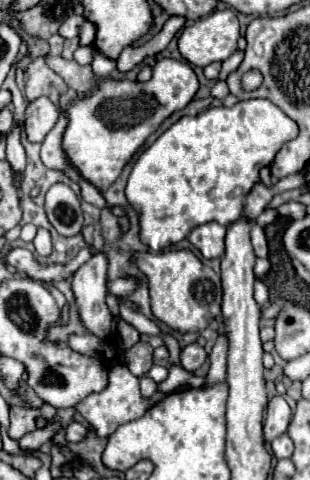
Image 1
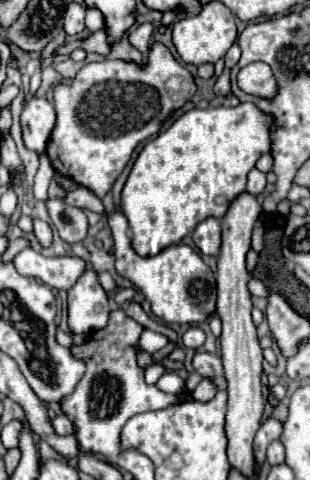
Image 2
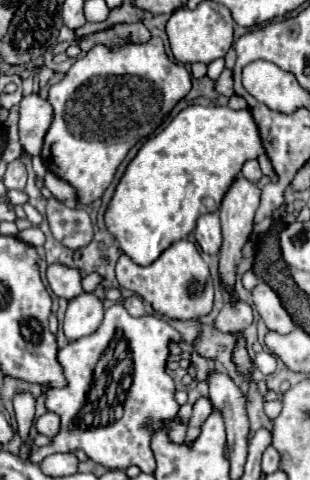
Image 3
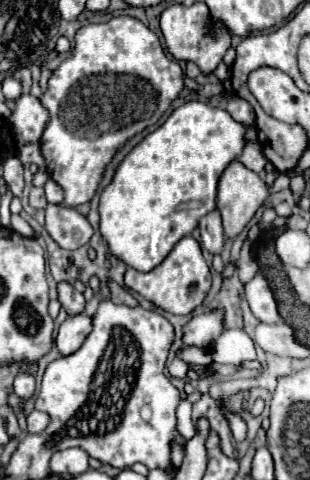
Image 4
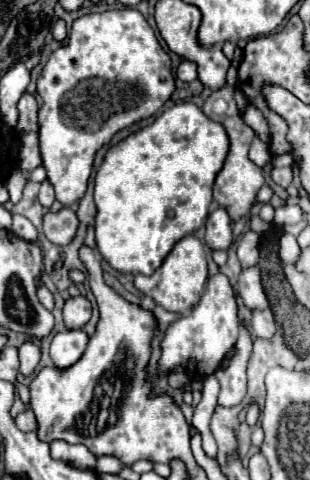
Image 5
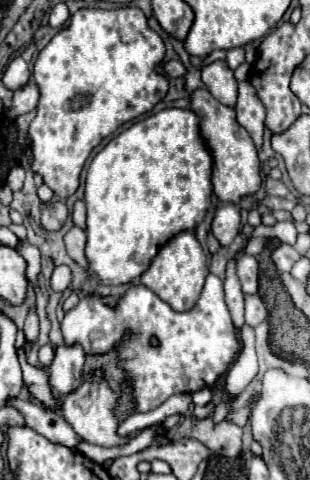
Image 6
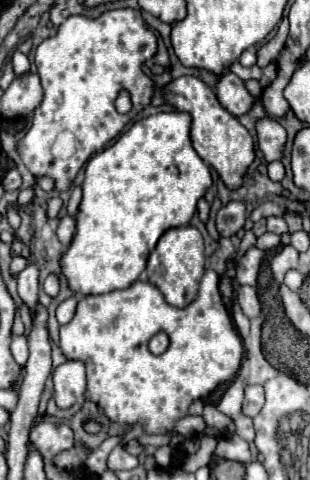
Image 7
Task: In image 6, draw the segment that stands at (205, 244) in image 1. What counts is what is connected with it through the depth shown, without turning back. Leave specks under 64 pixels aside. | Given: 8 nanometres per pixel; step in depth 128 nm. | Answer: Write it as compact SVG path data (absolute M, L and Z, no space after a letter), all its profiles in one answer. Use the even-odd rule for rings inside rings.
M224 204L216 210L212 220L212 234L222 246L228 246L240 232L240 208L236 204Z

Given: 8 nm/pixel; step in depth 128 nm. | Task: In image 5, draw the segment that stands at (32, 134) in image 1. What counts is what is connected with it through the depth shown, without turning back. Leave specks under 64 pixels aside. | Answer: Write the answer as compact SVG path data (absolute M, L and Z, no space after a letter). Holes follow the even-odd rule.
M24 92L20 102L18 102L18 110L20 110L18 128L36 132L38 130L38 104L36 104L36 98L32 94Z

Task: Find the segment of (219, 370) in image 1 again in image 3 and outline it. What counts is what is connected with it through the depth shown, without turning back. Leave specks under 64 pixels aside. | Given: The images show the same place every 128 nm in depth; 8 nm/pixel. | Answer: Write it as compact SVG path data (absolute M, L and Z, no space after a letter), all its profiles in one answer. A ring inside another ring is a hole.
M200 398L194 404L194 412L192 412L192 418L188 424L188 432L186 432L186 444L192 444L196 440L196 436L200 436L200 428L204 424L204 420L210 416L210 412L212 412L212 404L208 398Z

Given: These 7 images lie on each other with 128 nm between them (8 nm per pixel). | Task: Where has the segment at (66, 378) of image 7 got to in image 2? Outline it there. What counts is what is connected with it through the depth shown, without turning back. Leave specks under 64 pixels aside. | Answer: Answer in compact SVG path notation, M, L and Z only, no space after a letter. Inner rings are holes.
M88 270L68 290L68 326L72 334L86 334L108 324L108 296L98 284L96 272Z

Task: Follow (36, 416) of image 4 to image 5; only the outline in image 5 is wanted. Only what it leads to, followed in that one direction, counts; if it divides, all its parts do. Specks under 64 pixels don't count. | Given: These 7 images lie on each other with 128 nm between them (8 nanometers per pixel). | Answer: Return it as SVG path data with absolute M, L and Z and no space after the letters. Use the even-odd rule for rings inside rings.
M24 410L20 412L16 418L14 418L16 426L22 430L22 432L32 432L38 428L38 422L36 422L36 416L32 410Z

